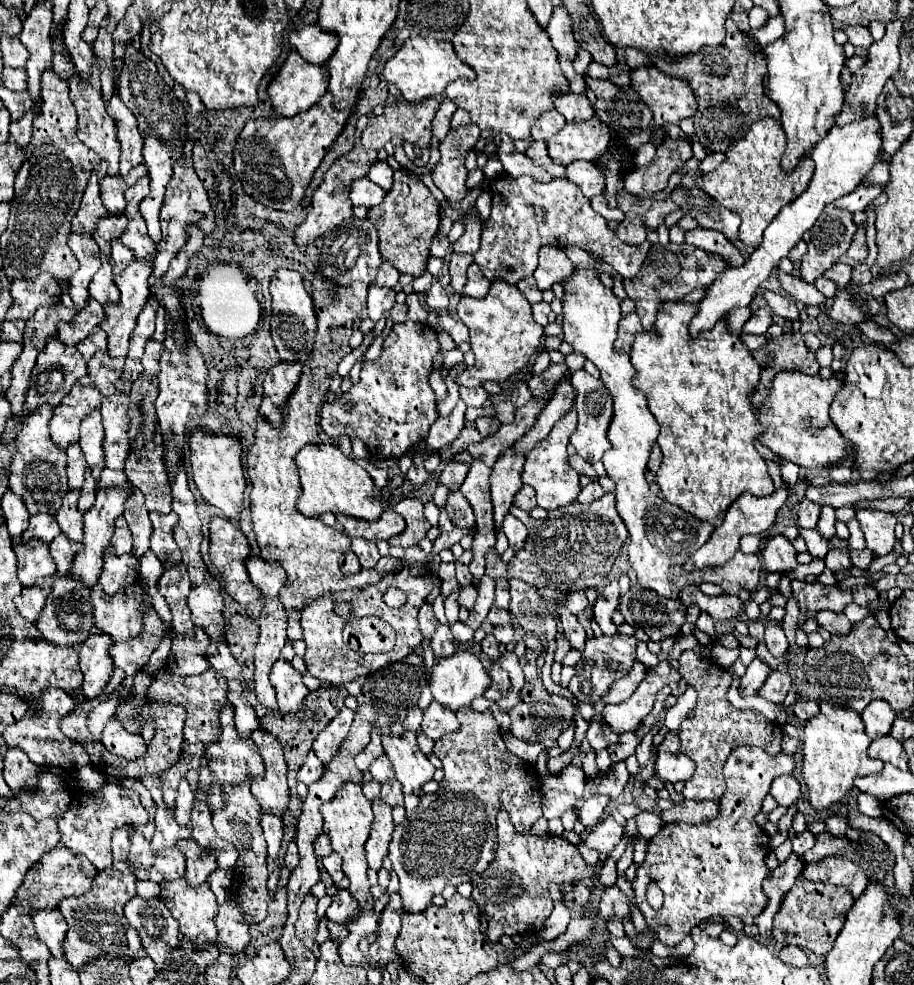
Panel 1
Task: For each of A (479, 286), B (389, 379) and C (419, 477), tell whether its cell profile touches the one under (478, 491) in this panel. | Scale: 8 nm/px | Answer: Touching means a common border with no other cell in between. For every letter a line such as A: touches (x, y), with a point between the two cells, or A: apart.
A: apart
B: apart
C: apart

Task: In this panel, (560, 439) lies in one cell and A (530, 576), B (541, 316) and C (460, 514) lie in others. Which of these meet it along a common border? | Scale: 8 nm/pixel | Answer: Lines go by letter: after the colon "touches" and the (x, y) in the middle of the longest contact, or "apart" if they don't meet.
A: touches (562, 507)
B: apart
C: apart

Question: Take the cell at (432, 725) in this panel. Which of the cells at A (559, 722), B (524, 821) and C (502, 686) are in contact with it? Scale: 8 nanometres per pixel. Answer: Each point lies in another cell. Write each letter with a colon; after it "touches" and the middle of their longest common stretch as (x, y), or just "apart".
A: apart
B: touches (452, 732)
C: apart

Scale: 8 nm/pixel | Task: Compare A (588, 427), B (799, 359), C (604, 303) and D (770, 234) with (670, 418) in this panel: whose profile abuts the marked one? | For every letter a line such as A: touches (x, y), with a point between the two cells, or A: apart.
A: apart
B: touches (757, 381)
C: touches (645, 397)
D: touches (704, 330)

